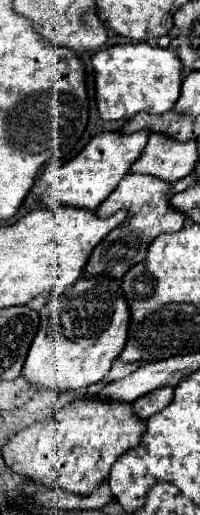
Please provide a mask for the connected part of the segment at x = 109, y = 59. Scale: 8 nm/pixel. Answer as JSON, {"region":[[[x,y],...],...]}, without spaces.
{"region":[[[147,42],[115,44],[97,52],[91,58],[91,64],[95,70],[95,100],[103,120],[133,118],[143,110],[161,114],[173,110],[175,102],[179,100],[183,64],[171,48],[151,46]]]}

